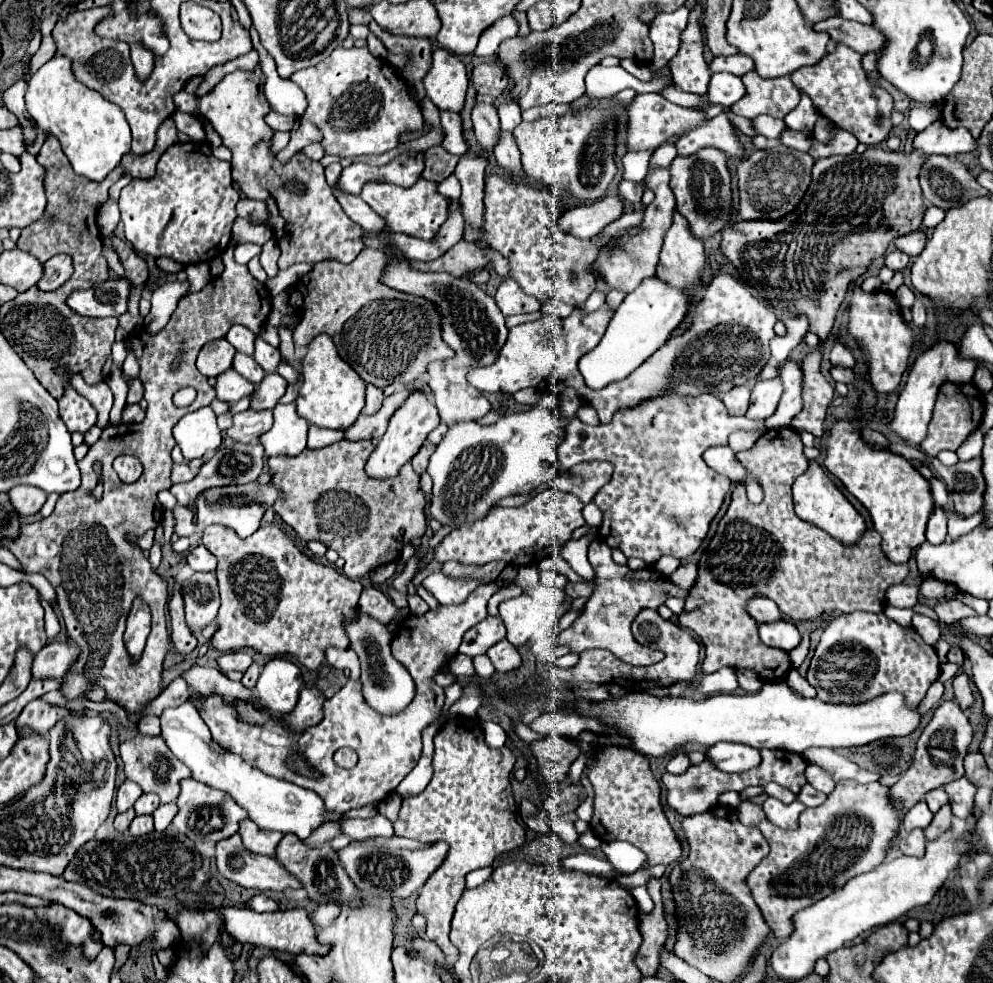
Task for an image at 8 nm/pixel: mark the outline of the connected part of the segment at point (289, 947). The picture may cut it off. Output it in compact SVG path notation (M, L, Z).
M221 907L217 909L225 921L225 931L233 939L241 943L249 943L253 947L265 947L271 951L287 951L287 953L319 953L325 955L329 949L325 945L319 945L315 939L315 927L311 919L307 917L305 909L289 909L289 911L275 911L275 913L255 913L251 909L241 907Z

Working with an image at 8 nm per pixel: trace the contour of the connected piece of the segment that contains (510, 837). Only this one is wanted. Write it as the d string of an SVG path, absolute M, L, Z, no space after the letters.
M455 717L449 719L447 723L441 725L441 729L435 735L435 753L433 753L433 777L429 785L425 787L423 793L403 799L399 819L395 825L395 833L403 837L411 837L423 843L435 843L443 841L449 845L449 853L443 859L443 865L431 873L427 883L419 889L417 897L417 913L421 913L427 919L427 937L435 941L441 951L449 957L453 963L457 959L457 947L449 941L449 929L451 929L451 919L455 913L455 905L461 899L465 891L465 875L473 869L489 867L493 859L501 853L513 851L523 845L525 841L525 827L517 821L515 817L515 801L511 793L511 783L509 783L509 773L513 771L515 757L509 749L489 749L483 741L483 733L479 727L479 721L467 721L465 717Z

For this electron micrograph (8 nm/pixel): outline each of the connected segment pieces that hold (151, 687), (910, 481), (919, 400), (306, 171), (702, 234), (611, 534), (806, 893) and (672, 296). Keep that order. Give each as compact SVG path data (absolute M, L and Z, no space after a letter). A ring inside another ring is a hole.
M225 257L225 271L221 277L213 279L205 289L201 289L199 293L191 293L187 297L183 297L177 305L177 309L173 311L169 323L157 333L157 335L147 335L143 329L137 329L135 333L131 333L125 341L125 347L129 347L141 367L139 379L143 381L145 387L145 401L149 403L147 407L147 415L141 423L137 425L109 425L103 429L99 441L95 445L89 447L89 453L79 461L79 471L81 471L81 485L77 491L73 493L63 493L55 505L55 511L45 517L39 519L35 523L29 525L21 525L21 531L17 537L13 539L3 539L1 545L7 547L17 561L21 563L23 573L41 573L47 577L47 581L53 585L53 589L57 591L57 601L59 601L59 609L63 613L65 619L65 627L67 627L67 641L77 643L81 653L75 661L75 665L71 665L71 669L65 673L63 677L63 689L61 693L67 699L75 699L75 697L87 697L87 693L95 687L105 689L107 699L121 703L125 707L125 711L129 713L143 713L141 707L145 707L149 701L153 701L161 689L163 689L163 661L165 655L169 651L171 639L169 639L169 631L167 631L167 619L165 619L165 605L167 605L167 579L161 577L157 571L151 569L151 563L143 557L143 551L131 543L127 539L127 535L135 535L141 537L147 529L155 529L157 521L161 519L161 515L157 515L157 509L161 507L157 501L157 493L161 489L169 489L173 483L169 479L171 473L171 449L175 447L175 439L171 435L173 425L187 413L197 411L201 407L207 407L213 399L215 399L215 389L207 383L207 377L203 377L197 367L195 367L195 359L197 353L201 351L201 347L211 341L211 339L221 339L225 337L225 333L229 331L231 325L241 323L249 329L253 329L255 333L259 333L259 329L265 323L265 315L271 311L271 307L267 307L267 299L269 293L265 289L263 283L259 283L245 265L237 265L233 261L233 257ZM177 353L183 353L181 359L181 369L177 373L173 373L169 369L169 363L173 361L173 357ZM181 387L195 387L197 389L197 399L189 405L189 407L175 407L171 397L177 389ZM117 455L133 455L141 461L143 465L143 477L139 477L139 481L127 485L127 483L117 483L117 473L111 469L111 463ZM93 461L101 461L103 463L103 497L101 501L91 499L89 491L97 485L97 475L93 473ZM135 599L143 599L149 607L151 607L151 615L153 615L153 623L151 623L151 633L147 639L147 645L143 649L143 655L133 661L133 657L127 653L127 649L123 647L123 631L125 631L125 619L127 613L131 609L131 603Z
M839 421L831 427L824 466L867 507L873 525L883 539L881 549L885 555L895 563L907 563L911 551L925 541L925 525L933 511L929 481L901 455L867 445L849 421Z
M939 339L929 351L925 351L923 355L919 355L915 359L915 365L911 369L907 385L905 385L905 389L899 395L899 401L897 401L897 407L895 407L895 415L885 427L891 433L895 433L897 437L901 437L903 441L911 443L913 447L921 447L923 439L927 437L927 425L931 421L931 411L933 411L939 387L945 381L967 383L973 377L976 366L976 360L959 359L958 350L955 349L953 343L945 343L943 339Z
M259 67L253 73L235 71L227 75L211 93L199 99L199 113L211 121L213 129L223 139L223 145L233 151L233 179L243 193L253 197L263 193L261 197L269 209L265 225L275 231L277 245L281 247L279 269L287 269L295 263L319 263L325 259L349 263L359 255L363 249L361 229L343 213L339 201L335 201L321 163L309 161L303 153L297 153L289 163L281 165L275 155L269 153L273 129L263 121L263 115L269 113L269 103L263 95L263 73ZM291 179L303 185L301 193L287 189Z
M707 147L691 157L675 157L671 167L671 189L677 199L677 211L687 219L691 233L705 241L711 235L723 231L729 225L733 209L731 173L727 167L727 155L719 149Z
M703 393L699 397L661 395L641 401L635 407L619 409L619 413L615 413L611 423L607 425L589 427L579 419L573 419L567 425L565 441L557 445L557 457L563 469L587 461L607 461L613 465L611 481L593 499L595 505L603 511L603 523L598 528L598 536L603 537L600 539L607 541L611 547L621 549L625 557L639 557L647 565L651 565L663 555L685 559L699 549L701 541L707 535L709 523L721 509L731 487L731 481L709 469L701 455L713 445L727 445L729 435L735 431L765 431L765 421L731 417L725 405L713 393Z
M843 781L829 793L829 797L823 805L819 805L815 809L805 809L801 813L801 825L795 831L783 831L783 829L775 827L773 823L769 823L763 809L751 801L743 801L737 807L741 823L759 825L759 829L763 831L763 835L771 847L769 855L747 875L747 885L751 889L751 895L753 895L757 907L763 913L765 923L769 925L769 929L773 931L775 937L787 939L791 935L791 931L793 931L791 915L793 913L797 913L797 911L817 903L819 899L827 897L829 891L843 887L855 875L867 873L883 863L887 849L889 849L889 843L899 827L897 813L893 811L891 805L887 805L887 791L889 789L879 785L879 783L861 785L855 781Z
M657 277L645 279L617 307L599 345L579 359L579 371L585 379L585 385L591 391L599 391L609 383L625 379L629 373L633 373L649 355L653 355L669 339L671 331L683 321L687 305L689 297L685 293L669 287Z

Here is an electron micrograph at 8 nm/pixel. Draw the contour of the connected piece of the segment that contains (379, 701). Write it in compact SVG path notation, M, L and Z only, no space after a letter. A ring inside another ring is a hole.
M351 619L347 623L347 635L351 639L351 649L359 655L361 663L361 691L365 703L381 715L401 713L415 697L415 685L403 663L391 655L391 637L387 627L375 619Z

